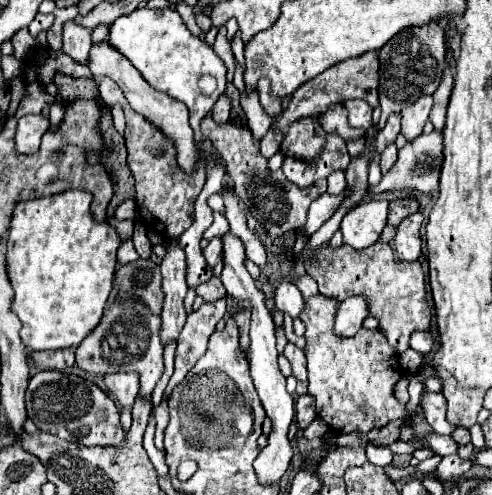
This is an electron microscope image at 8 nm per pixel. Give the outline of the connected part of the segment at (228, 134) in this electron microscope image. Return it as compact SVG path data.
M206 116L200 128L202 134L208 136L220 152L236 196L246 204L246 208L254 214L254 218L260 222L260 226L272 240L276 240L284 232L298 230L304 226L310 204L326 192L326 180L316 180L316 184L312 184L310 188L300 190L296 184L286 180L282 170L268 170L268 160L260 154L260 146L248 126L236 126L234 122L216 124L212 116Z

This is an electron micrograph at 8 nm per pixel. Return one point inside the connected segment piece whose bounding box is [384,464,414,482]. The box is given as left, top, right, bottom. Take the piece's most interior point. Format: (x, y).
(397, 474)

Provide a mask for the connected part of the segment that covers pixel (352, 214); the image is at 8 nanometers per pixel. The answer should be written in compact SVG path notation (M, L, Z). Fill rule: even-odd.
M366 200L358 204L344 216L340 224L344 244L352 246L354 250L364 250L376 244L386 222L388 222L388 200Z

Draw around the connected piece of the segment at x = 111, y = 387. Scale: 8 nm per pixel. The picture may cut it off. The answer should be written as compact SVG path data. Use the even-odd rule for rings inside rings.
M120 372L120 374L106 374L104 376L104 384L108 388L108 392L114 396L114 400L124 406L130 408L138 396L138 388L140 388L140 376L136 372Z

